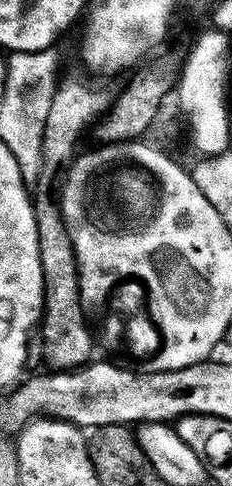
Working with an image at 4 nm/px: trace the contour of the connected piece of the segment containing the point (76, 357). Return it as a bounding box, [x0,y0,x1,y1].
[28,77,113,371]

